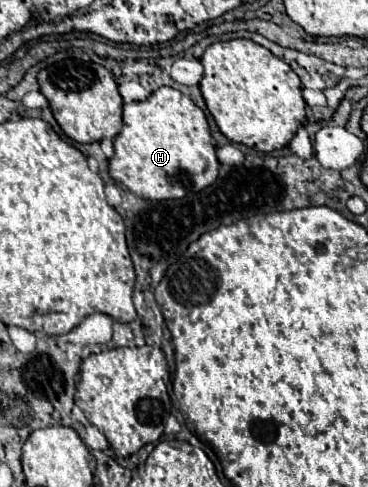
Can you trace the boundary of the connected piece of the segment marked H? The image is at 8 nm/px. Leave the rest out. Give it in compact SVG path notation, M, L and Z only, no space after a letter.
M161 87L145 101L123 105L123 129L115 137L115 155L109 161L109 173L117 183L123 183L141 199L181 199L187 193L197 193L217 179L219 161L211 139L205 113L179 89Z

